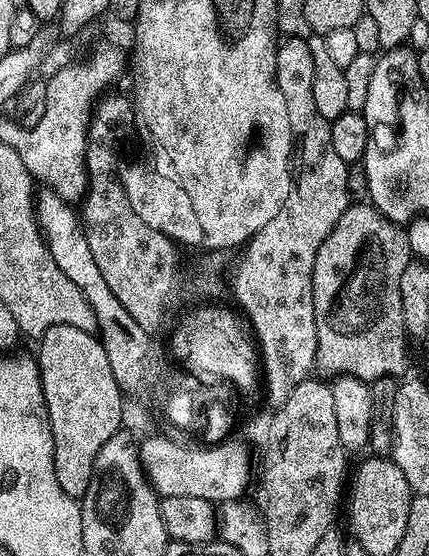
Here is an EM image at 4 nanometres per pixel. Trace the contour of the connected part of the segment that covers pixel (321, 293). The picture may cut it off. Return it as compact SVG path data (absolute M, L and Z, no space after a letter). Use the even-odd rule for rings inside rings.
M369 201L357 202L347 206L344 216L340 216L340 220L336 220L336 226L332 228L328 240L324 240L324 244L320 244L320 252L316 252L316 260L312 268L312 300L314 301L314 315L316 316L316 356L314 361L317 369L319 371L322 369L326 374L342 374L338 376L373 384L380 377L397 375L398 370L402 370L406 366L408 335L400 304L400 276L404 273L404 268L408 268L408 264L412 261L412 255L405 229L399 223L388 220Z

